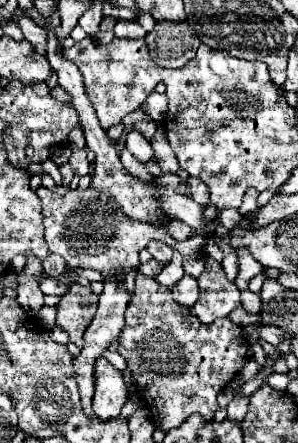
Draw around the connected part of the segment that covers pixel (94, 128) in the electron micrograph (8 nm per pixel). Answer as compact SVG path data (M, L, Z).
M45 28L45 32L47 32L47 52L45 52L45 58L49 60L51 68L57 72L59 86L63 86L63 90L67 90L71 94L73 106L75 106L75 110L79 114L79 124L81 124L83 134L85 134L85 140L87 140L87 148L91 152L95 152L95 168L93 168L91 186L95 190L109 192L109 196L117 202L117 206L121 206L121 210L125 210L125 214L129 214L129 218L133 218L133 220L141 220L141 222L159 222L159 220L165 220L165 212L155 202L155 192L151 190L153 184L151 182L145 184L141 180L135 180L133 176L129 176L123 170L121 160L119 160L119 144L107 136L107 130L101 128L101 124L99 124L99 120L95 116L95 110L89 104L89 96L85 94L85 86L81 82L79 68L63 56L55 32L49 30L49 28Z

